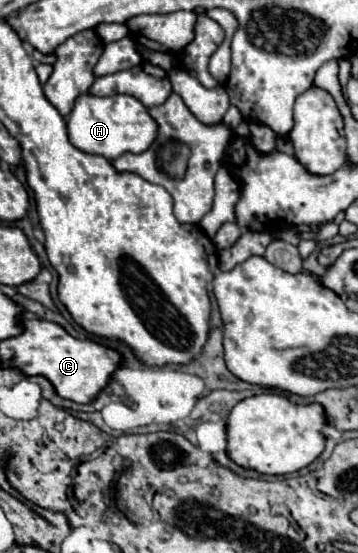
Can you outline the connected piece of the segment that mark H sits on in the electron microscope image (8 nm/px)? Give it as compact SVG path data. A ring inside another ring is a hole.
M81 95L75 101L75 107L67 119L71 143L91 155L103 155L109 161L117 159L123 153L143 153L155 141L157 123L151 119L149 109L131 95L111 95L111 97L93 97Z

